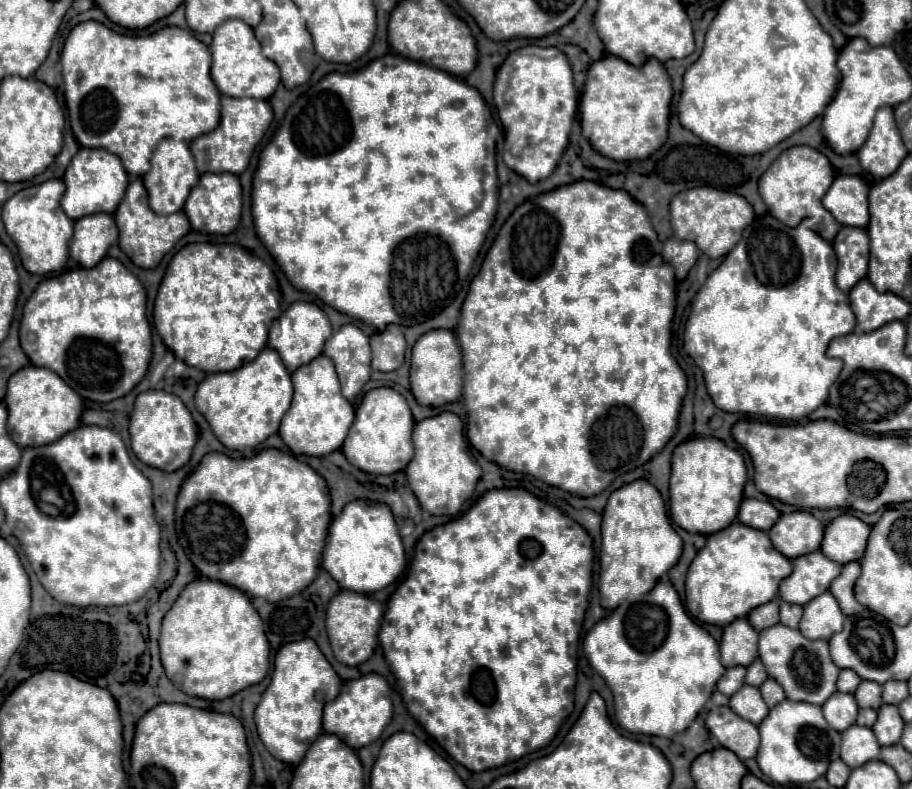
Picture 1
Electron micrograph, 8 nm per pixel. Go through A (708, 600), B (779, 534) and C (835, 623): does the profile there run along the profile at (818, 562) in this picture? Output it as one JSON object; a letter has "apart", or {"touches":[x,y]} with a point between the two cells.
{"A":{"touches":[784,578]},"B":{"touches":[806,553]},"C":{"touches":[815,596]}}

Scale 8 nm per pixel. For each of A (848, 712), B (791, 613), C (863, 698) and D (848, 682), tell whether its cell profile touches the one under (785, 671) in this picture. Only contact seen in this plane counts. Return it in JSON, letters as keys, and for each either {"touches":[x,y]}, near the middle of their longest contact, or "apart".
{"A":{"touches":[828,697]},"B":{"touches":[787,626]},"C":"apart","D":{"touches":[836,679]}}

